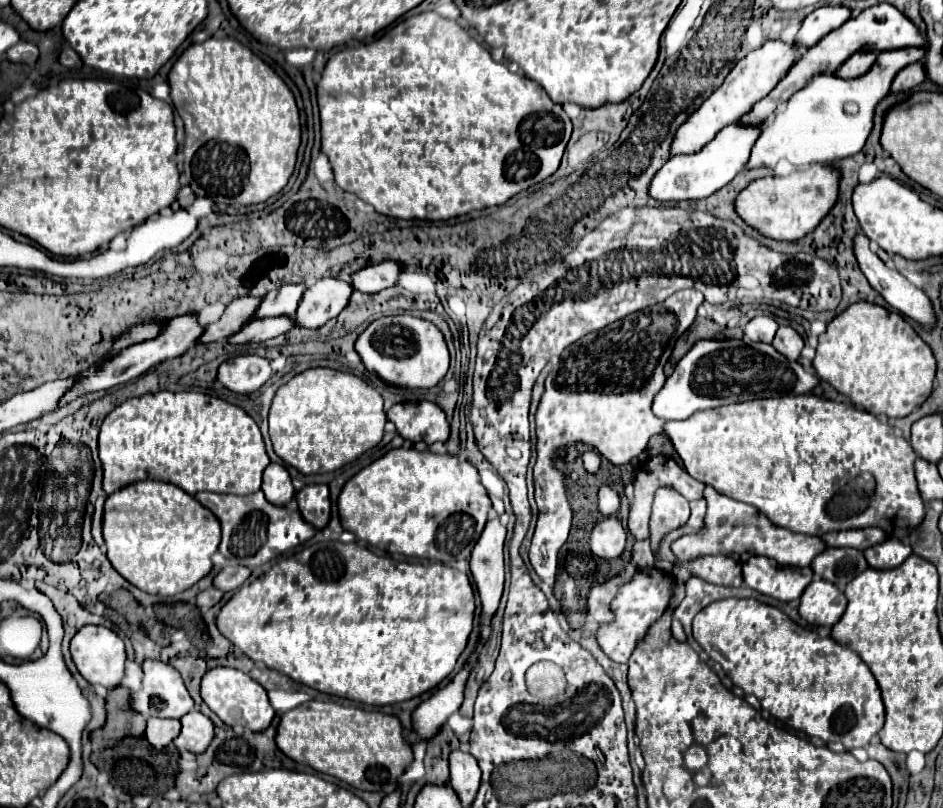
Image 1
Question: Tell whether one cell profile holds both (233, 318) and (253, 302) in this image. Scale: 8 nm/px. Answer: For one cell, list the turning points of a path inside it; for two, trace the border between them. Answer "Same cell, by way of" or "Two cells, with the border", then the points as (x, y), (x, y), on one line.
Same cell, by way of (243, 312)

